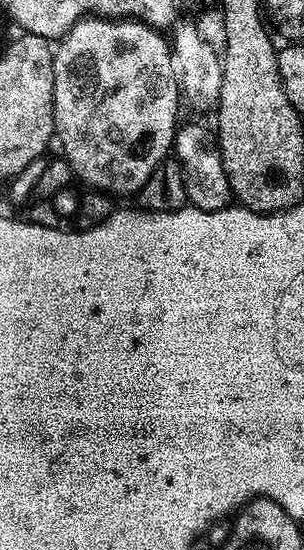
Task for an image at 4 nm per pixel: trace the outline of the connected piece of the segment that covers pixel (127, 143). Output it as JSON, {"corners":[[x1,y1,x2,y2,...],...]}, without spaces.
{"corners":[[84,17,78,19,78,21,72,25,71,28,65,32,62,39,58,40,53,47,53,93,56,95,55,101,55,135,57,136,58,142,59,139,63,142,63,151,62,154,65,156,66,160,70,163,74,174,77,176,78,182,81,181,88,188,97,190,97,191,106,191,112,196,120,197,119,195,131,195,134,196,136,193,142,191,143,186,149,181,149,177,157,169,157,165,163,162,164,159,168,158,169,152,172,150,174,141,175,141,175,132,177,130,177,124,180,122,179,119,179,99,181,100,181,88,179,86,179,77,177,74,177,68,173,62,173,47,169,42,168,36,167,39,162,30,156,29,151,26,150,23,144,23,134,17]]}

